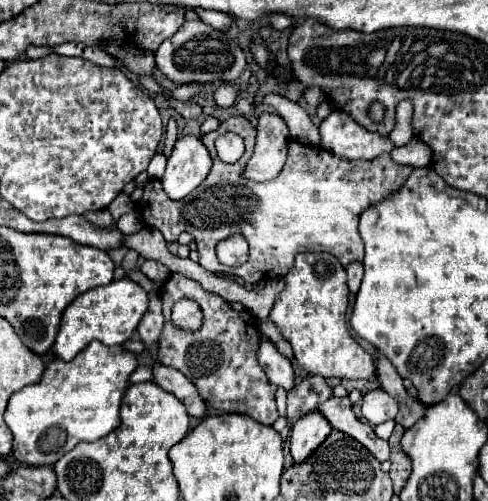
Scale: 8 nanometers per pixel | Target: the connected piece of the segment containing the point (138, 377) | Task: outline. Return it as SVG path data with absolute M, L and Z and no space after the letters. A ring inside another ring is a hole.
M139 366L139 368L131 374L131 384L135 384L135 382L149 382L149 380L153 380L153 370L151 370L151 366Z

